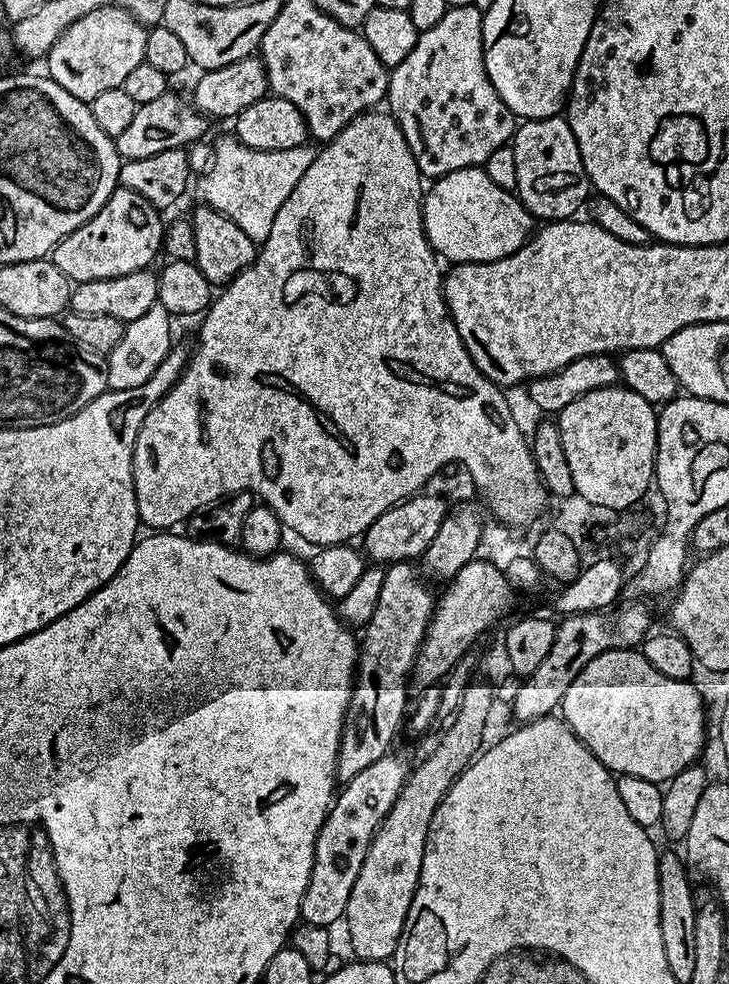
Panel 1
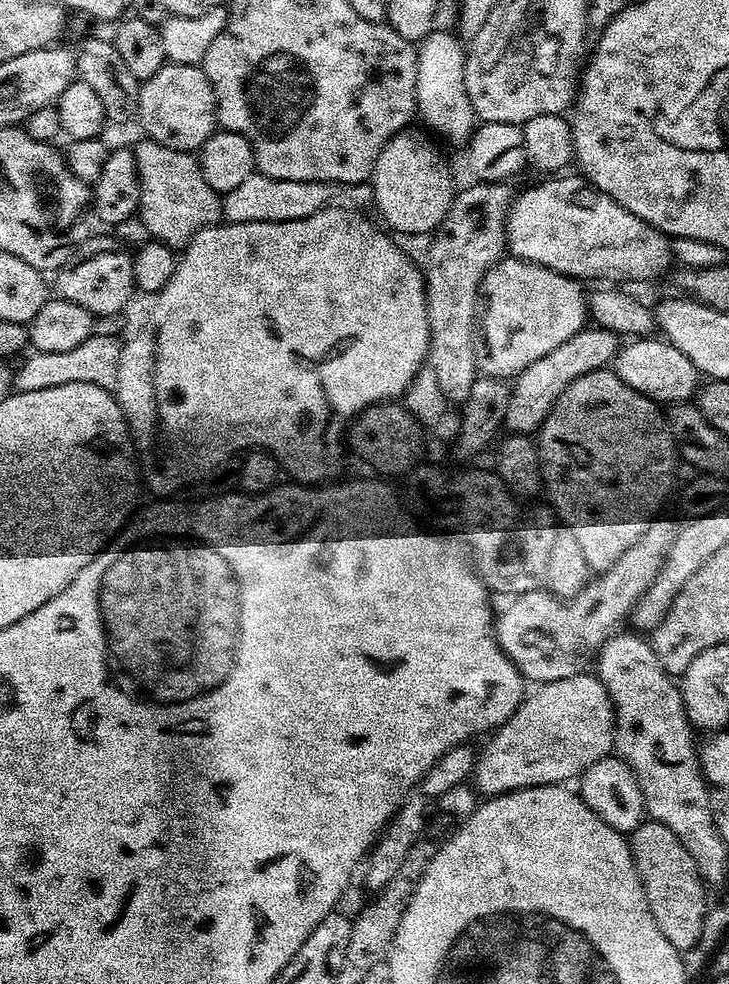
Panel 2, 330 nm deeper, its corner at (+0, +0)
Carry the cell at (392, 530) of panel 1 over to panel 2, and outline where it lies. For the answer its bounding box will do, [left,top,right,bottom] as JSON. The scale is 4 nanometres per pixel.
[423,182,514,402]

